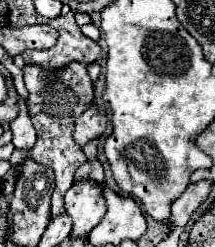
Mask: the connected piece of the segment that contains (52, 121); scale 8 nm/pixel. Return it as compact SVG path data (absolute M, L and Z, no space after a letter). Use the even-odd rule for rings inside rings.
M29 63L23 67L25 87L29 91L27 109L29 109L29 117L33 119L33 127L37 129L37 141L29 151L29 159L51 167L55 173L57 183L51 197L51 217L53 217L53 215L61 215L63 195L73 185L73 173L87 159L71 137L77 115L87 111L93 103L93 81L89 79L85 65L81 63L69 63L61 67L61 71L51 71L49 75L45 75L45 71L47 69Z

